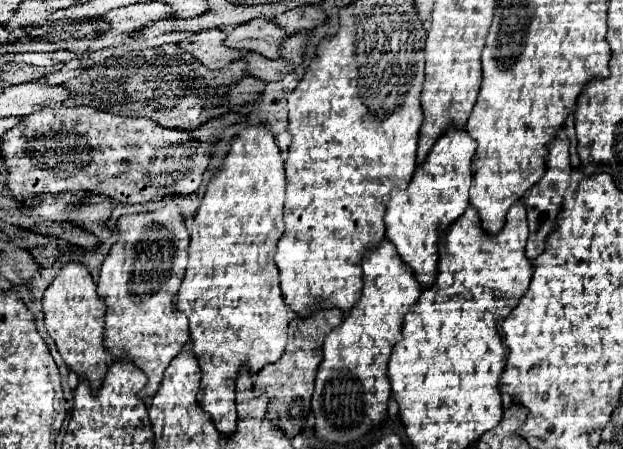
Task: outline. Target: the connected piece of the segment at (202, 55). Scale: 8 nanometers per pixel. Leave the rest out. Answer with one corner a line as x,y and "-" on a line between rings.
215,28
203,30
199,34
187,34
187,38
179,46
201,62
207,62
207,68
211,70
225,68
227,64
241,60
247,54
245,50
233,50
225,46
225,32

